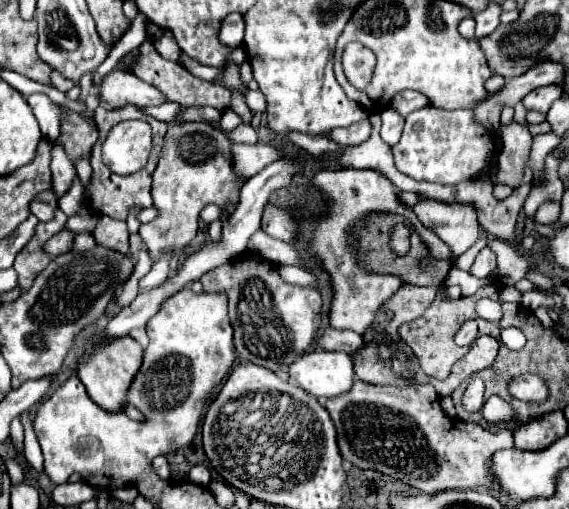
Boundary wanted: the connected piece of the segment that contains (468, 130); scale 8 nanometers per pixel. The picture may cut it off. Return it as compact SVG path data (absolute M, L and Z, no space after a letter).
M425 107L405 117L405 129L399 143L393 147L397 169L417 181L431 181L441 185L457 185L479 177L493 161L493 137L487 129L473 123L469 109L445 111Z

